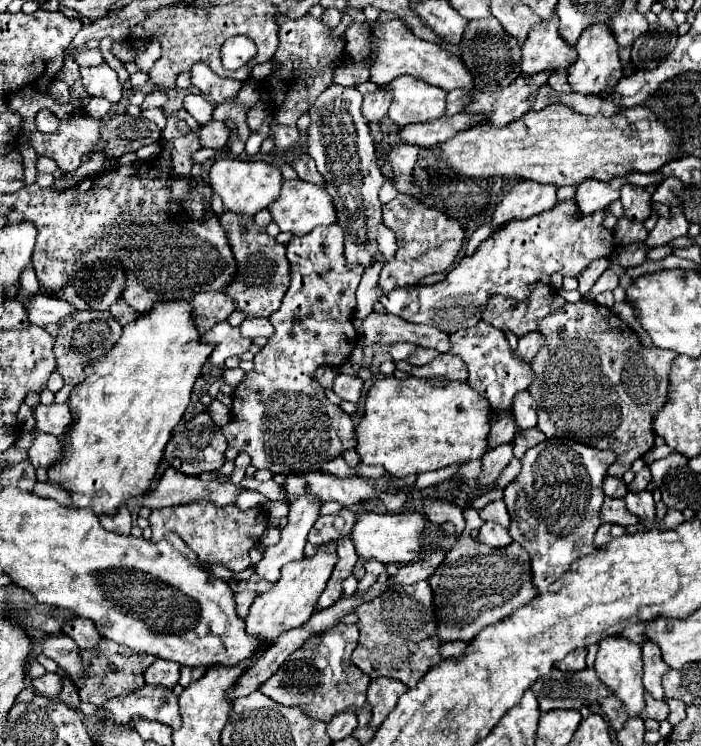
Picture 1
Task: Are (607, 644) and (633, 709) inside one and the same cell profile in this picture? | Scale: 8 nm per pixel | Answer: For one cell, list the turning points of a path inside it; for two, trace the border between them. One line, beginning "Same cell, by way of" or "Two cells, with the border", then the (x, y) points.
Same cell, by way of (638, 696)

